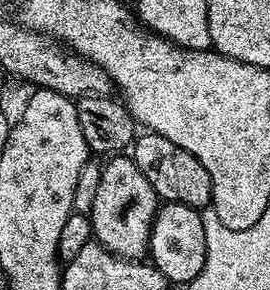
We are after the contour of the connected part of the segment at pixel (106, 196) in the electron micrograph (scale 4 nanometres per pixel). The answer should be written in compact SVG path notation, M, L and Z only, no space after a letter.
M107 157L100 172L100 184L96 184L96 200L92 200L88 215L93 241L121 258L145 259L150 249L150 229L159 205L158 193L148 180L144 180L144 172L136 168L133 157Z

